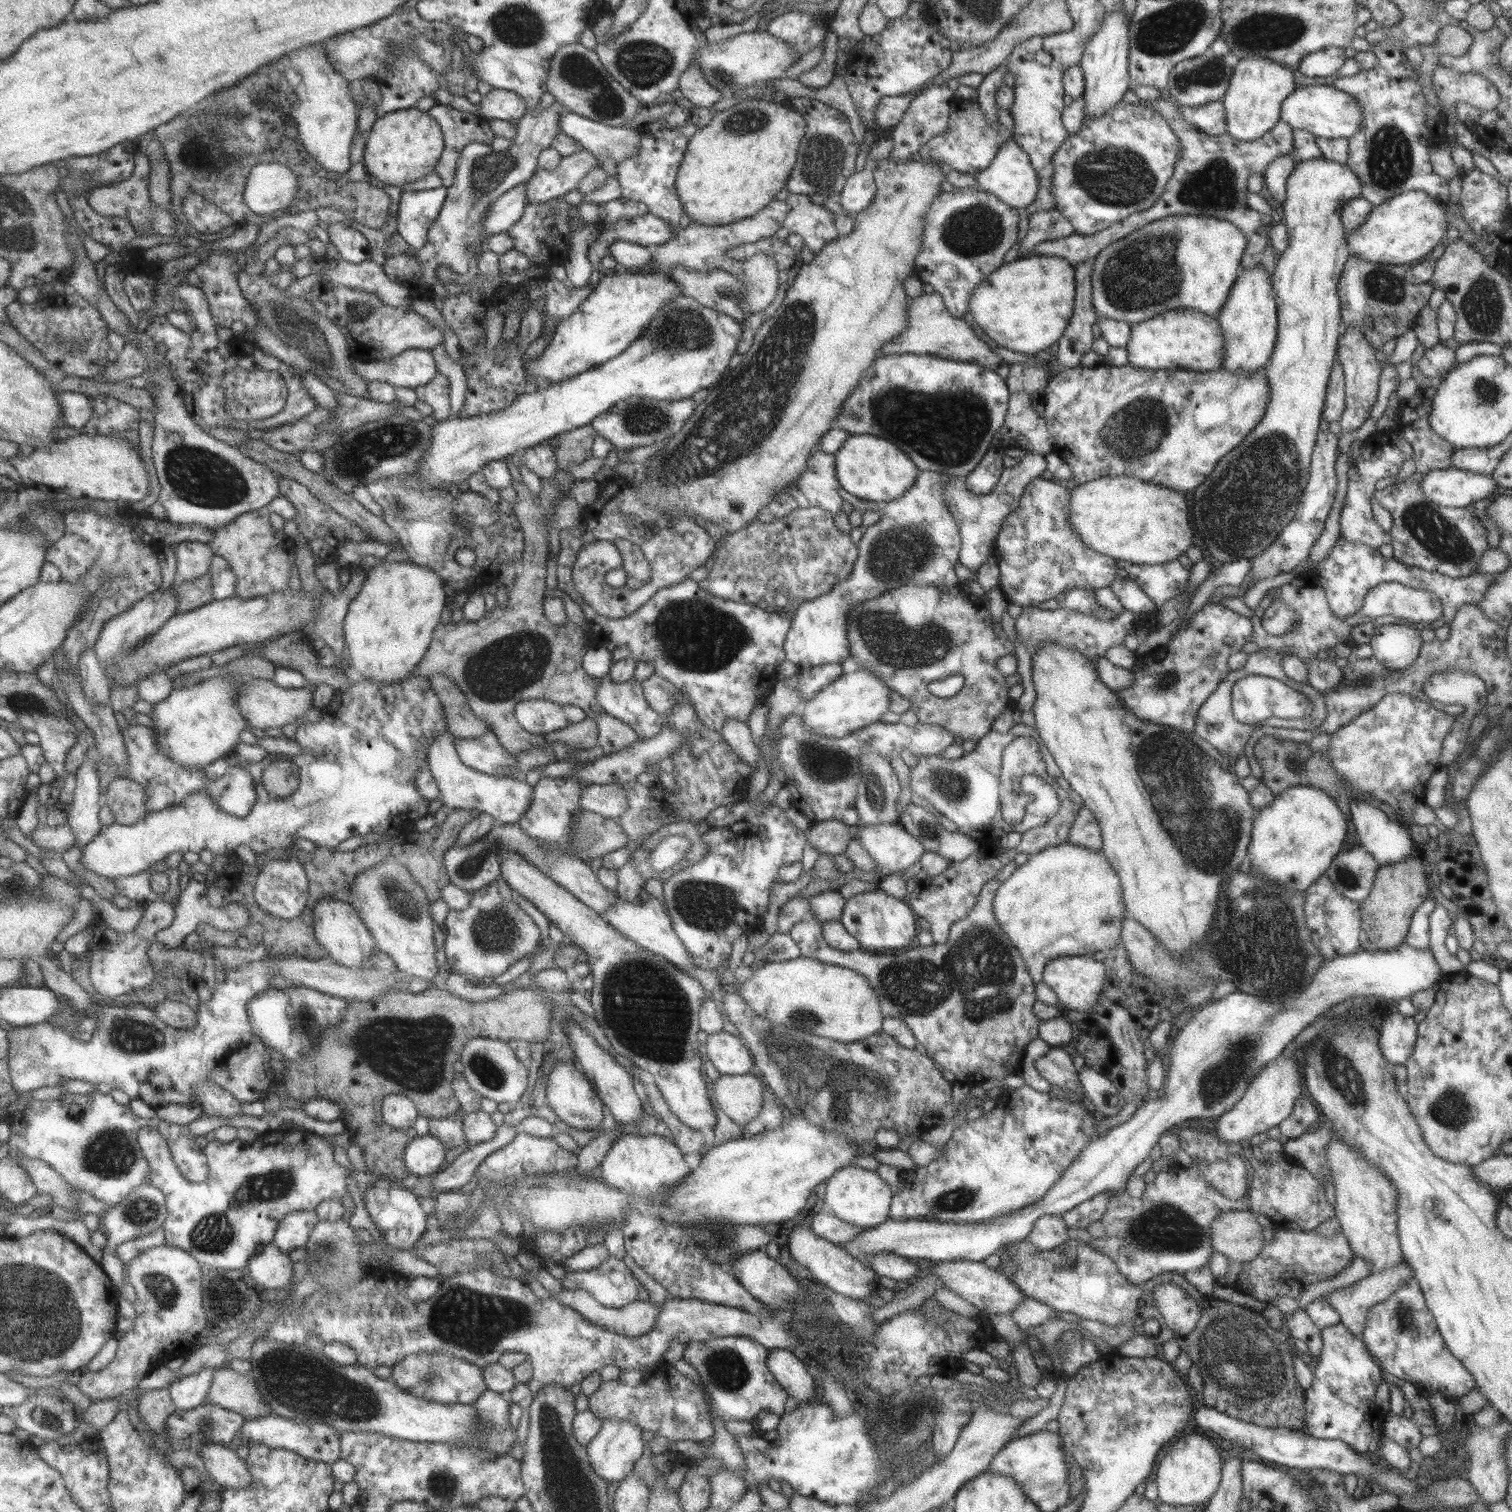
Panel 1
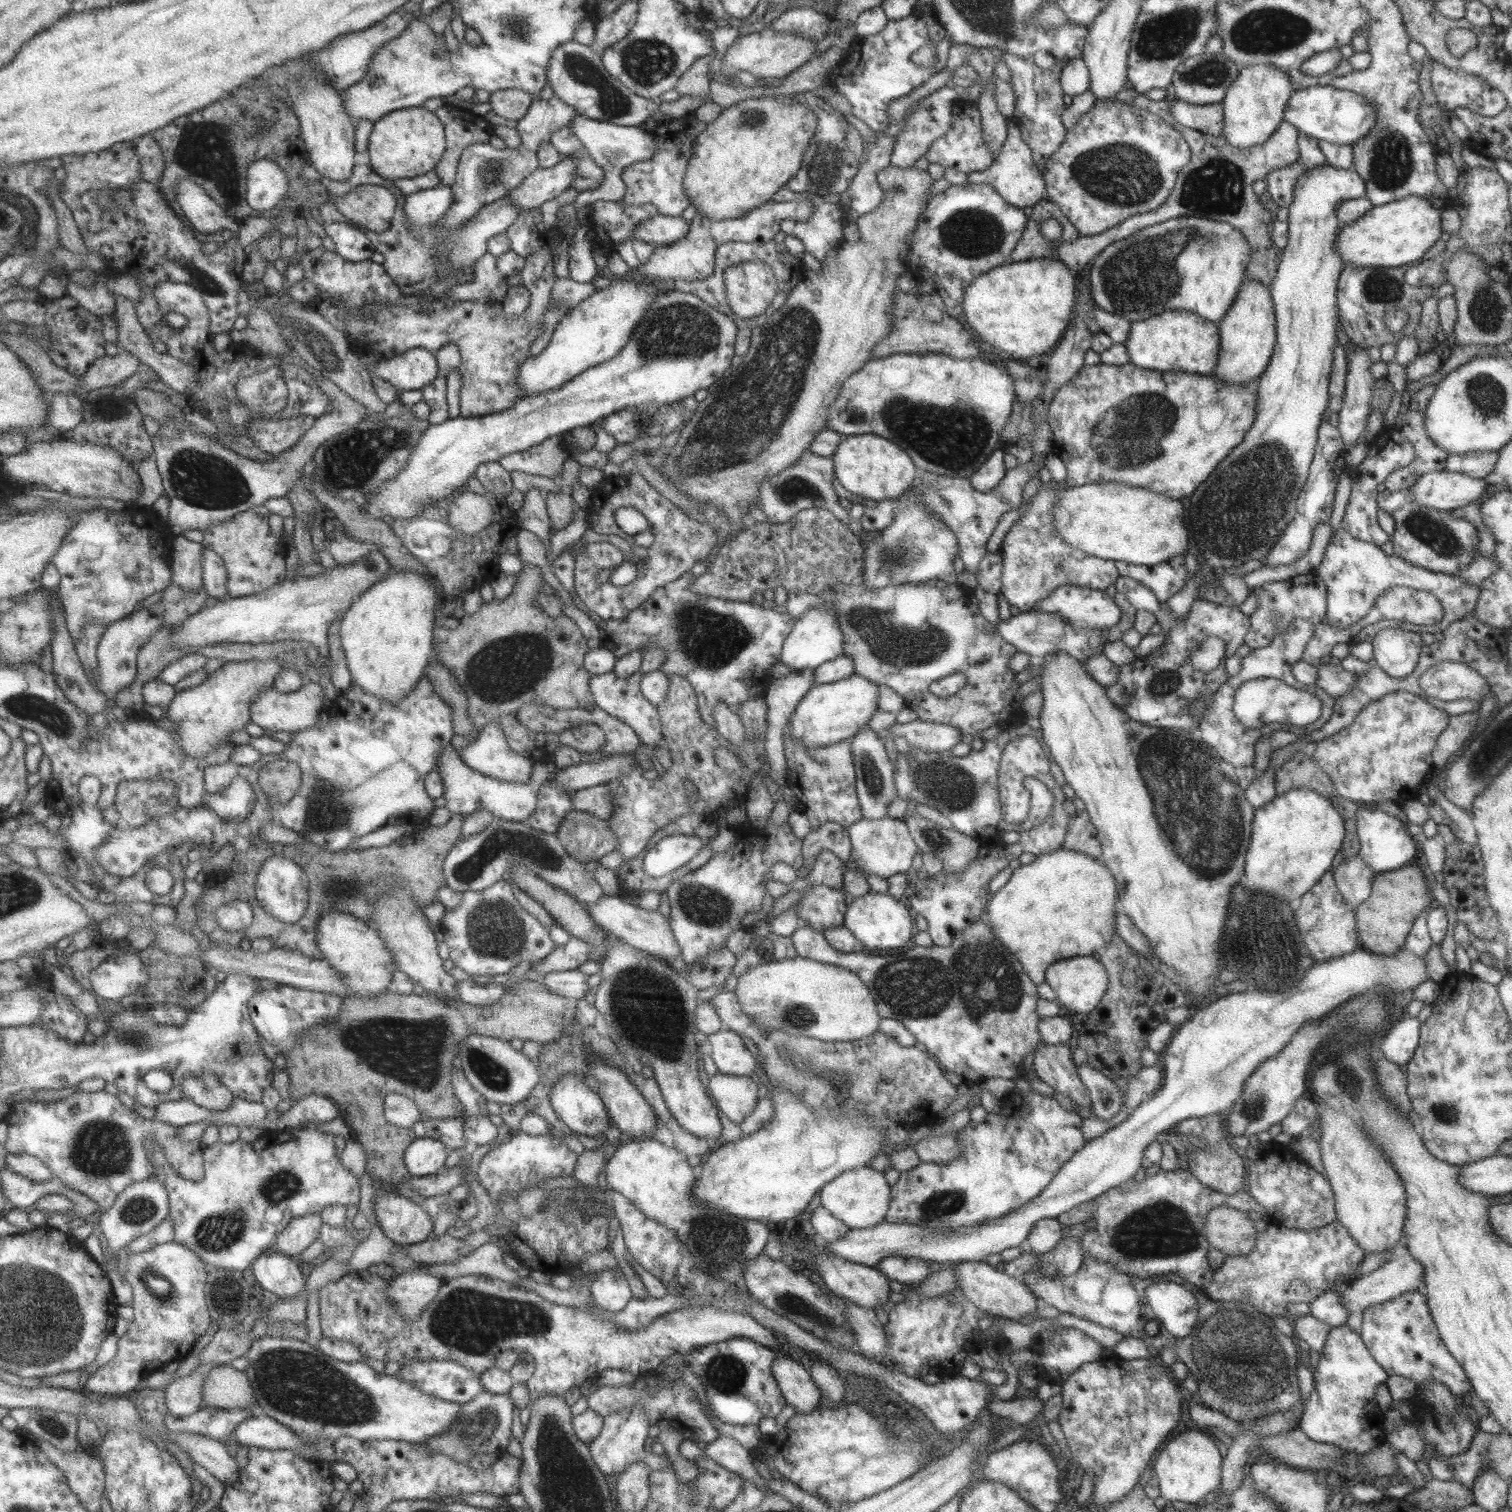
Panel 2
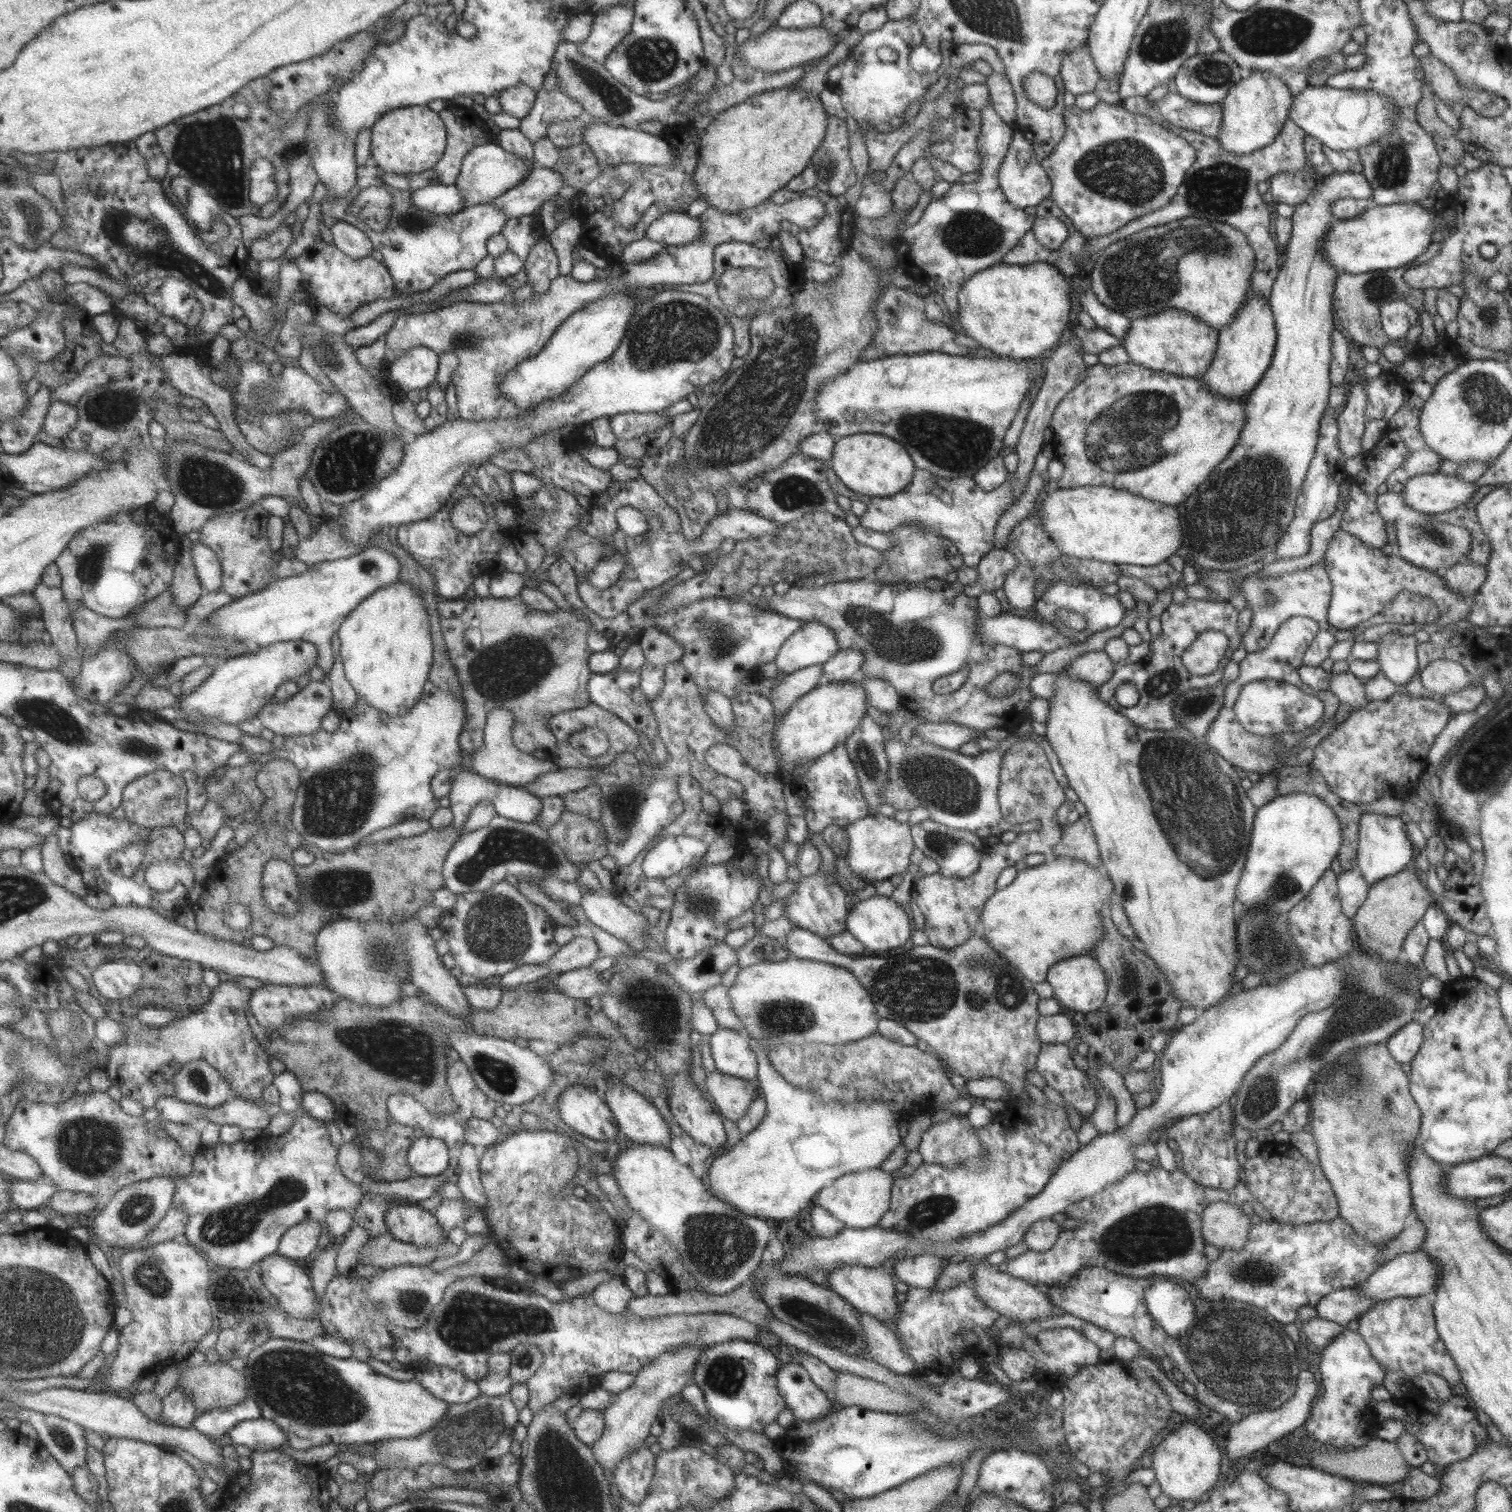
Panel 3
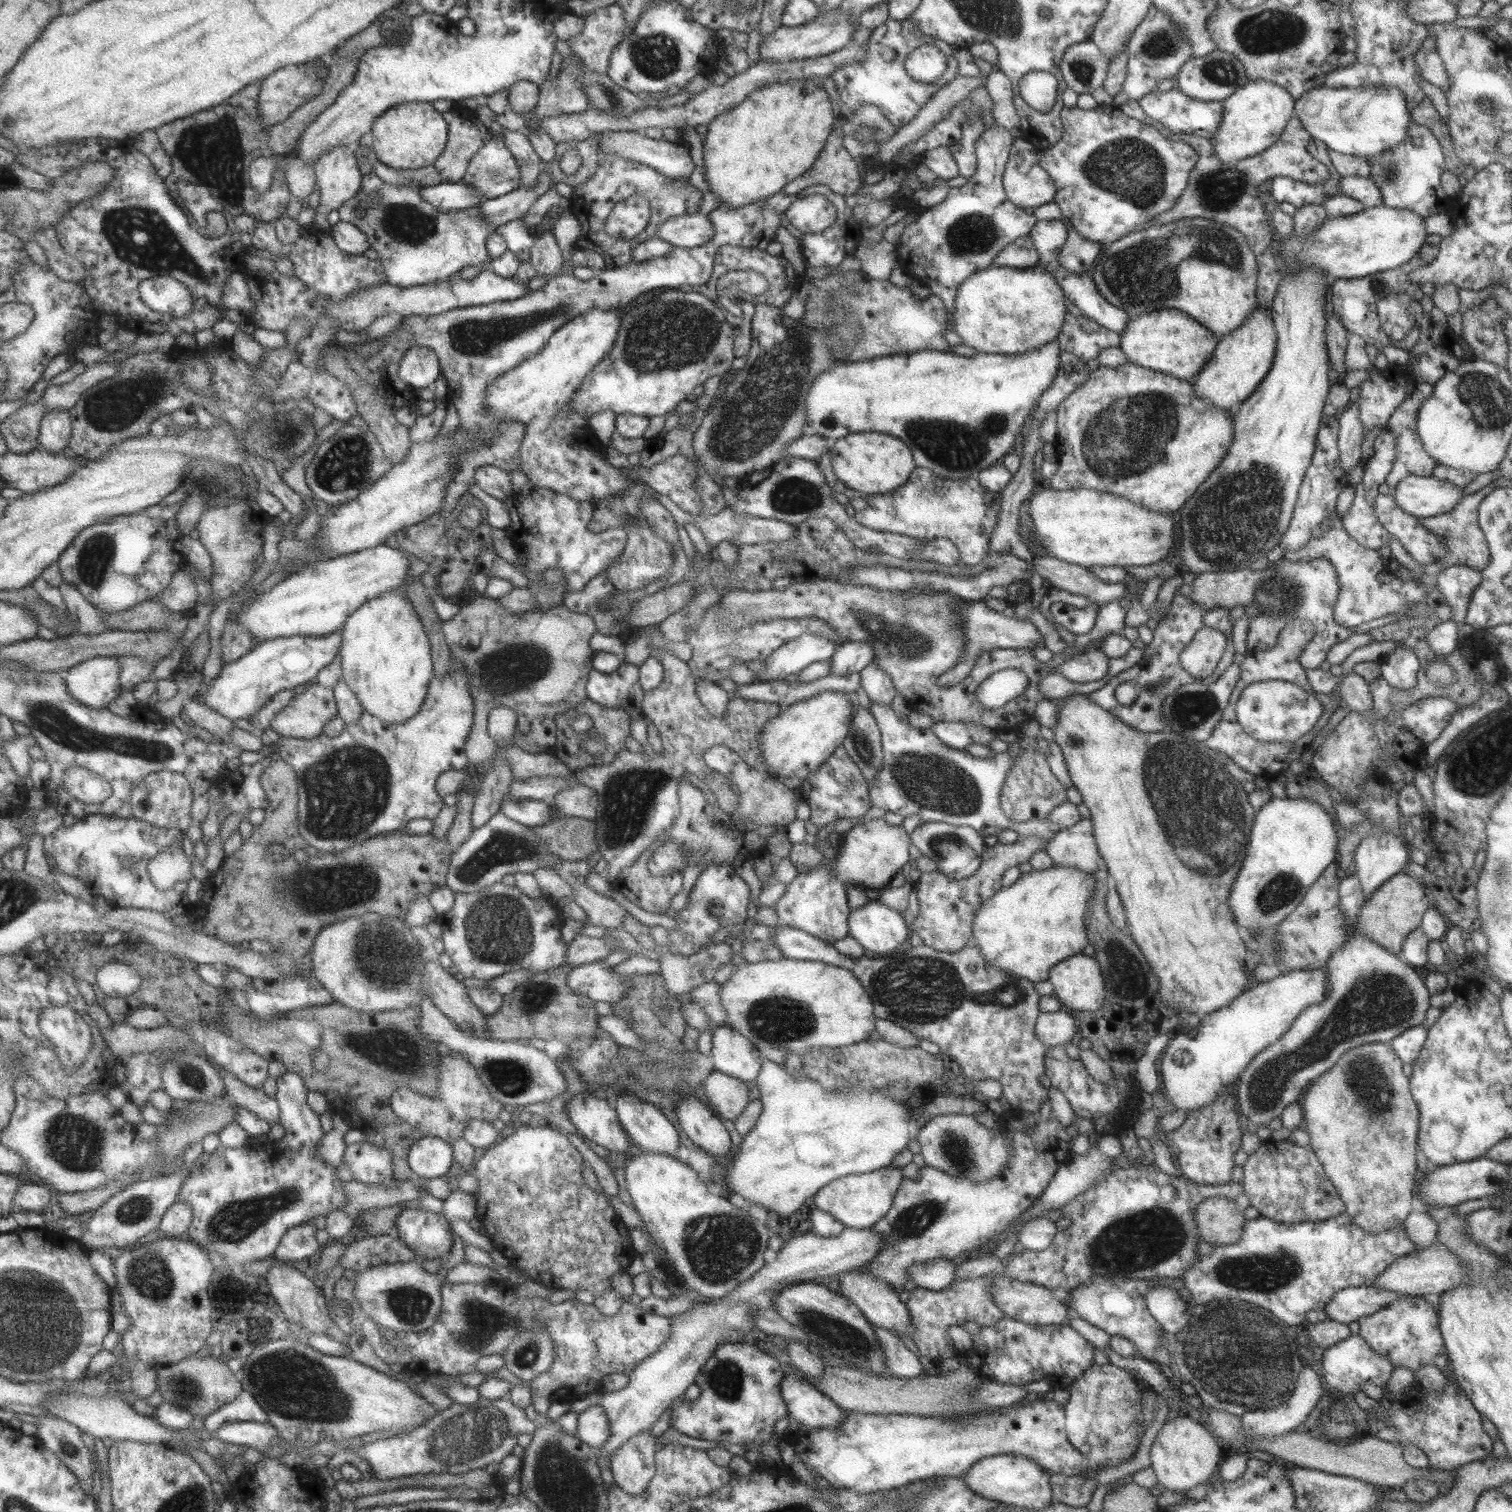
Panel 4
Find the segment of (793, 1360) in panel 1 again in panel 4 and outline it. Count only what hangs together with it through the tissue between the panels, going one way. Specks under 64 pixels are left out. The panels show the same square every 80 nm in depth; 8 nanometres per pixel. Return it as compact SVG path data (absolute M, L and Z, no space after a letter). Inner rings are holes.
M799 1369L784 1374L780 1393L787 1407L787 1416L801 1426L833 1428L844 1419L845 1410L815 1388Z

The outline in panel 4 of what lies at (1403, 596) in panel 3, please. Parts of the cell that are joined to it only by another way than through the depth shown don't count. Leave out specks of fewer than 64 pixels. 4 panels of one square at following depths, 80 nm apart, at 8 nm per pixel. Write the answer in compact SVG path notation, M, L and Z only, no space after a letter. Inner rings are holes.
M1282 557L1262 570L1249 568L1231 572L1200 572L1194 575L1189 600L1197 604L1199 610L1203 612L1217 607L1227 607L1231 610L1235 604L1241 604L1248 622L1246 654L1269 650L1275 646L1279 632L1287 626L1288 622L1291 622L1293 618L1303 620L1309 626L1313 626L1313 637L1305 644L1305 649L1301 650L1297 662L1304 670L1311 670L1318 668L1325 661L1325 655L1333 646L1332 644L1345 640L1354 633L1368 633L1373 628L1399 620L1399 614L1395 613L1363 623L1355 629L1341 627L1333 621L1333 606L1337 602L1340 590L1334 568L1325 557L1295 562Z

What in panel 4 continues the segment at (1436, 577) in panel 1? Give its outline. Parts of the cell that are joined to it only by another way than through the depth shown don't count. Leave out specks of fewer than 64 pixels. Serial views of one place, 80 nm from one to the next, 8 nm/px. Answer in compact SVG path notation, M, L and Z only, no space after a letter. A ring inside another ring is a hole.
M1340 519L1334 520L1331 529L1311 537L1303 548L1295 552L1287 551L1283 557L1291 562L1325 557L1332 564L1341 588L1333 606L1333 621L1341 627L1355 629L1381 616L1399 614L1397 622L1369 630L1372 641L1405 642L1410 638L1411 629L1421 628L1429 632L1441 622L1451 619L1451 607L1445 604L1443 596L1437 592L1433 583L1429 583L1425 574L1423 578L1415 581L1409 570L1400 562L1383 557L1376 550L1362 547L1343 530Z

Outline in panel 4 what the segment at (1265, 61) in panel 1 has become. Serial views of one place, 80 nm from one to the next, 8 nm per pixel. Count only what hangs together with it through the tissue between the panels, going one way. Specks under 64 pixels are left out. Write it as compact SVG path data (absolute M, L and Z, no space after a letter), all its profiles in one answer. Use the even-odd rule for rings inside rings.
M1247 79L1247 82L1236 88L1227 98L1222 101L1223 115L1221 123L1217 127L1217 131L1211 138L1211 146L1215 156L1222 163L1236 161L1249 156L1261 154L1263 150L1267 150L1271 144L1275 144L1279 140L1279 136L1284 132L1287 122L1293 116L1295 99L1283 88L1274 82L1263 79Z

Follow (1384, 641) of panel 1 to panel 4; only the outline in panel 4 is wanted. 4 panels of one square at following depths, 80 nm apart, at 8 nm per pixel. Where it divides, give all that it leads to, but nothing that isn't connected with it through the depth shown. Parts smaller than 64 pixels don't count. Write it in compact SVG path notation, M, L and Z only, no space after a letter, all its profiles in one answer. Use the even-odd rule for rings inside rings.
M1394 642L1395 650L1379 659L1381 678L1393 688L1407 690L1415 686L1415 673L1420 671L1419 660L1404 642Z

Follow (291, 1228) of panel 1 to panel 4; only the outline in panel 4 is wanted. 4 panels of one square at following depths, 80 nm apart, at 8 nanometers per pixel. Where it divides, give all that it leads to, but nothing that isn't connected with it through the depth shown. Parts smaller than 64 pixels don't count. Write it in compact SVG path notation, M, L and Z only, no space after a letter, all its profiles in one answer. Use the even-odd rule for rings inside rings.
M313 1222L300 1224L287 1234L277 1249L276 1257L281 1261L295 1261L304 1264L314 1260L323 1250L317 1240L319 1228Z

